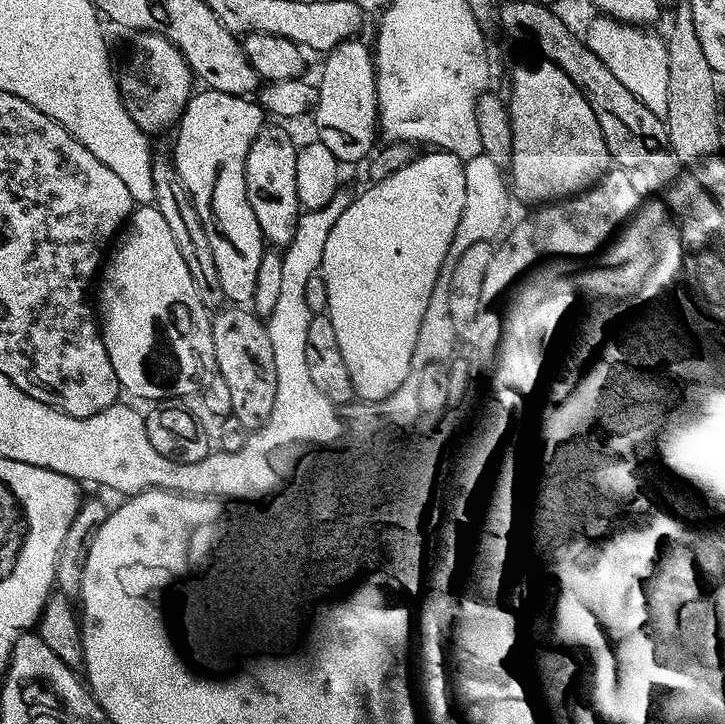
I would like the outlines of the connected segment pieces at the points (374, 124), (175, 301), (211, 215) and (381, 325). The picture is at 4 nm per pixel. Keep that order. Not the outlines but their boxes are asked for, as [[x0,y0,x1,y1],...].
[[312,39,378,164],[98,203,200,402],[170,88,266,302],[319,150,466,401]]

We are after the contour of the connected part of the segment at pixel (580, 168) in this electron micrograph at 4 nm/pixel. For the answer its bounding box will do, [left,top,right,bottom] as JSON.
[506,58,613,206]

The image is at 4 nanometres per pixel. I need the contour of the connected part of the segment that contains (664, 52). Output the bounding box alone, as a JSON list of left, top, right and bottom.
[586,14,670,118]

